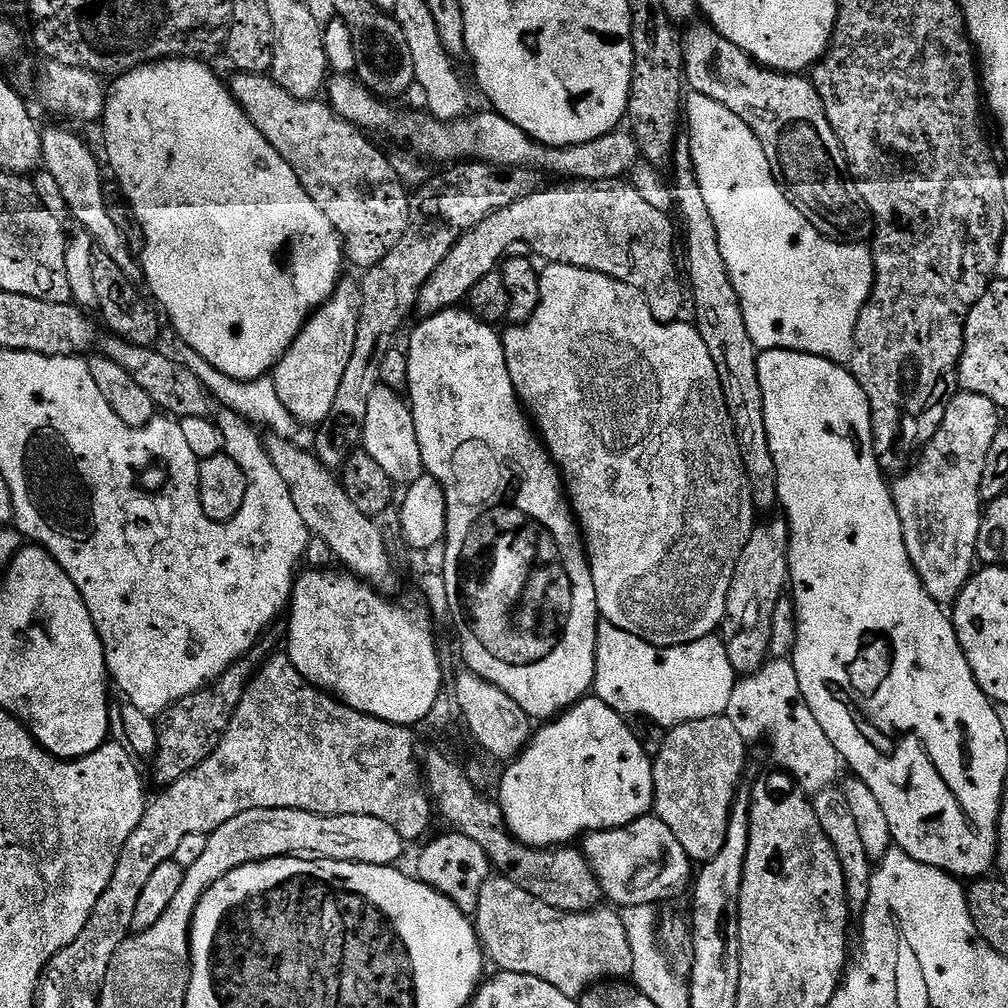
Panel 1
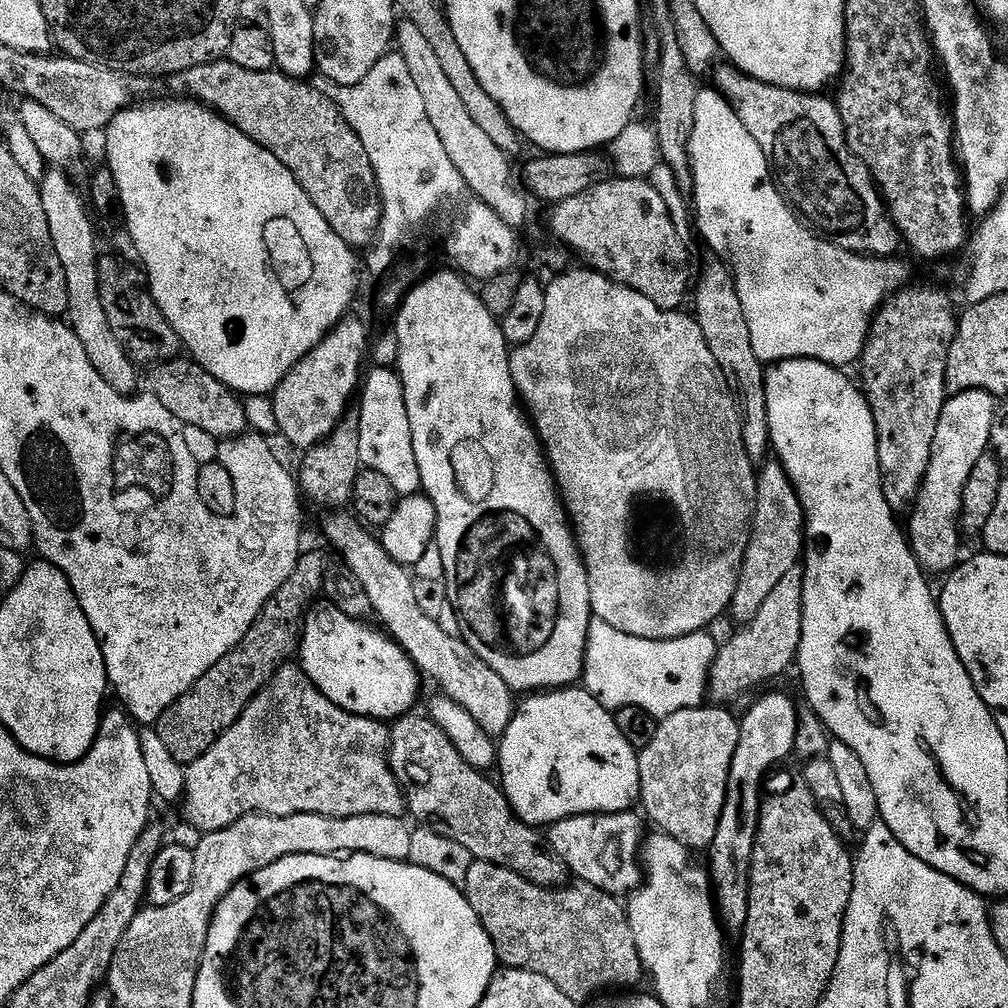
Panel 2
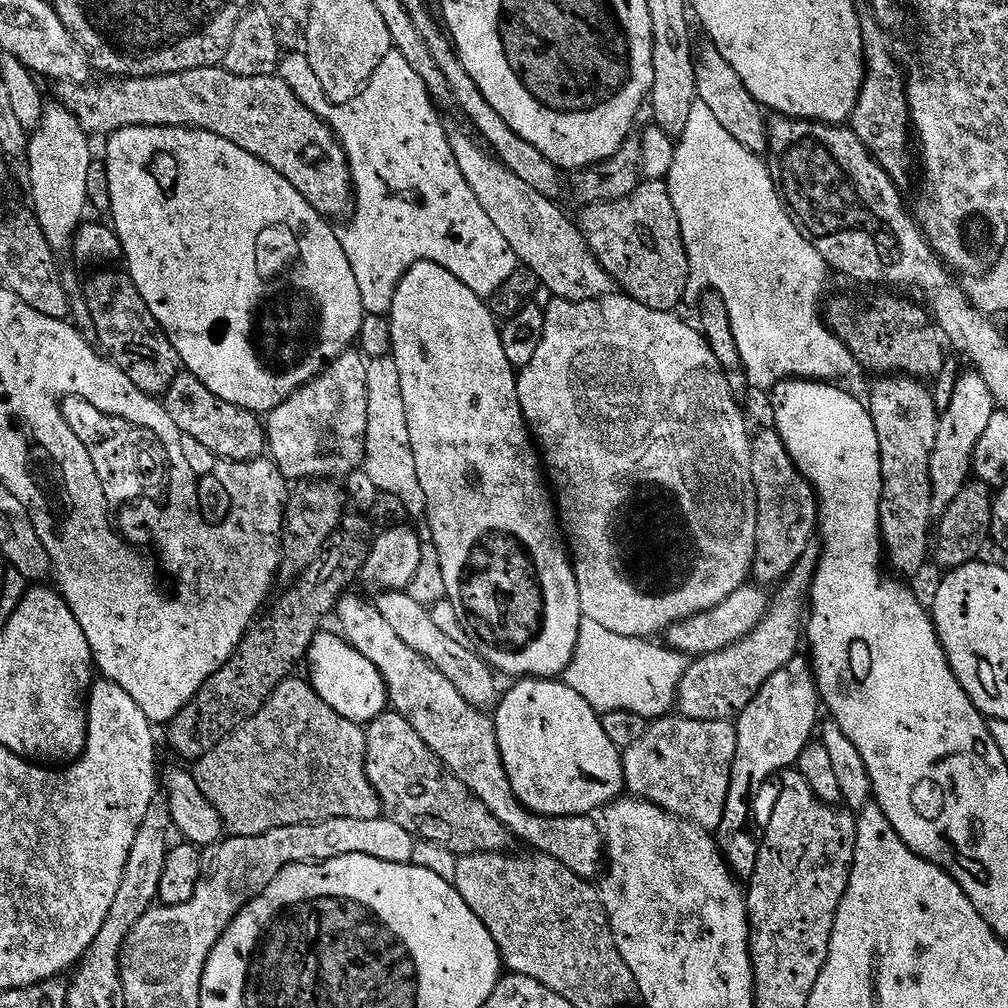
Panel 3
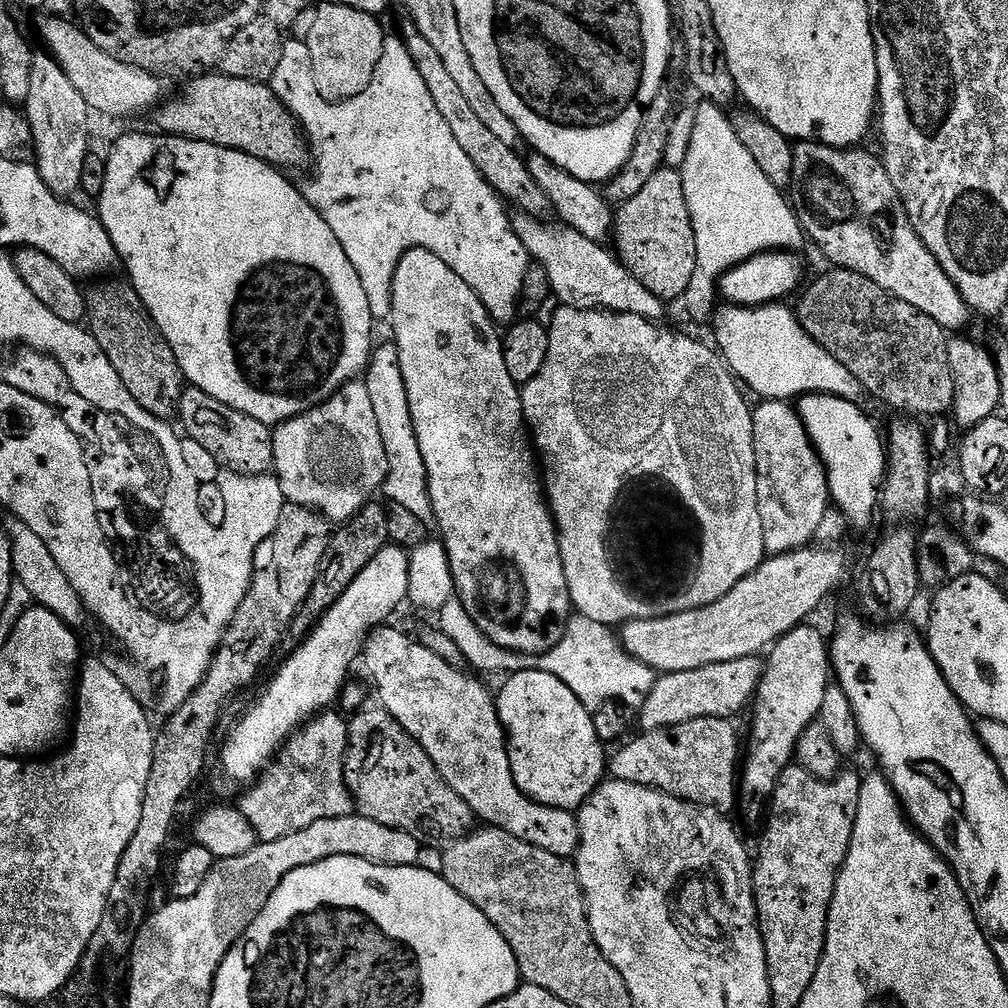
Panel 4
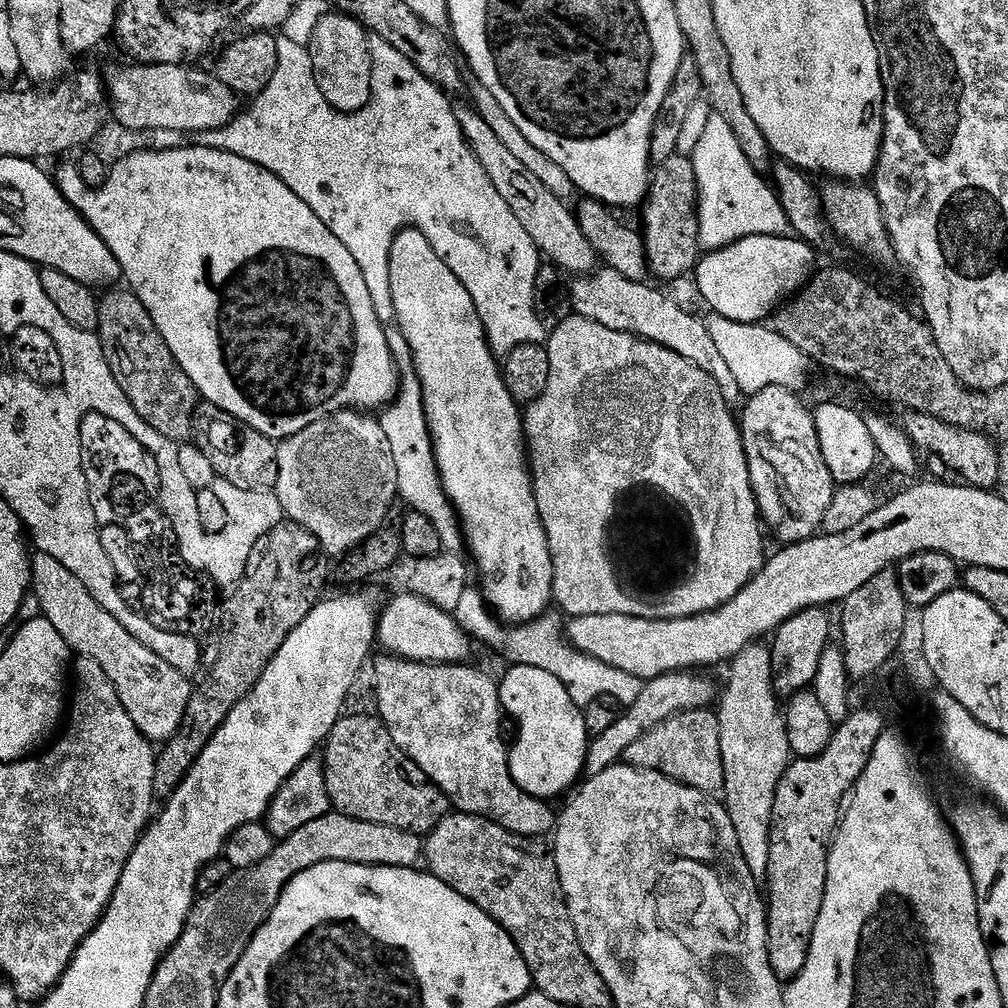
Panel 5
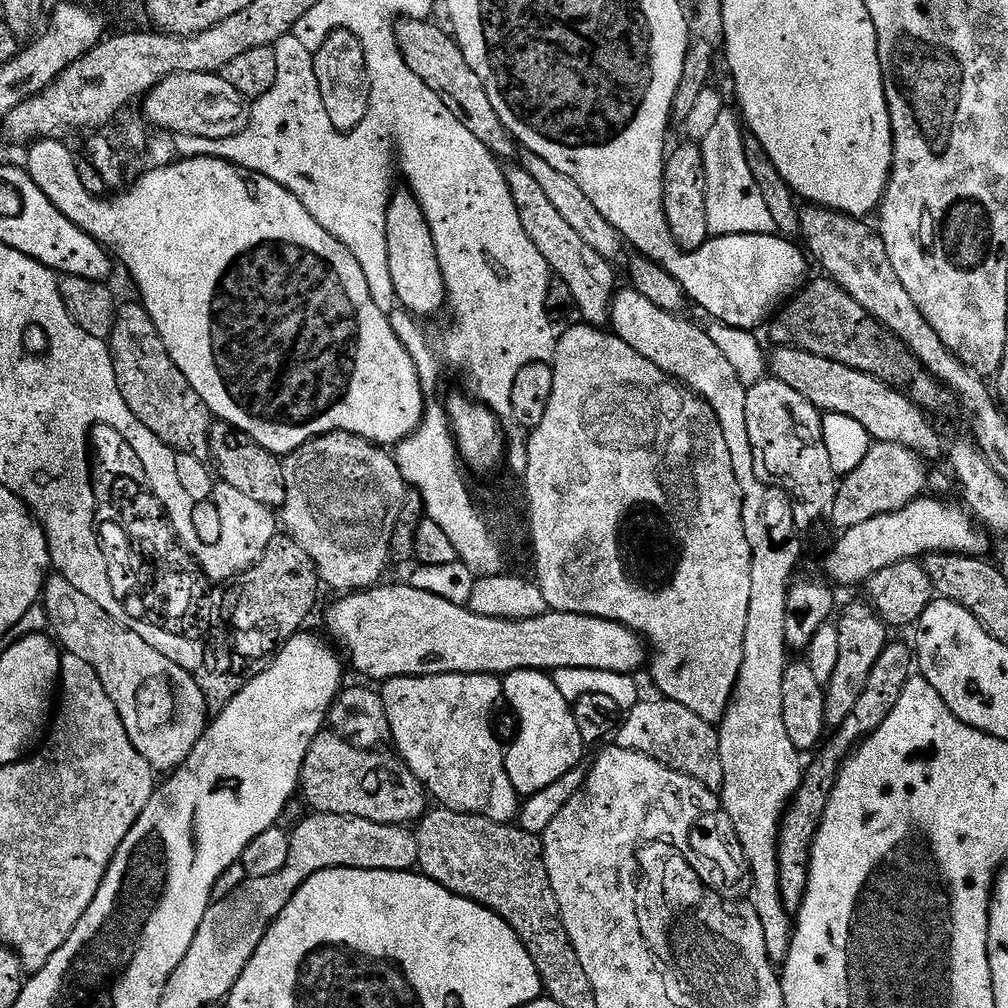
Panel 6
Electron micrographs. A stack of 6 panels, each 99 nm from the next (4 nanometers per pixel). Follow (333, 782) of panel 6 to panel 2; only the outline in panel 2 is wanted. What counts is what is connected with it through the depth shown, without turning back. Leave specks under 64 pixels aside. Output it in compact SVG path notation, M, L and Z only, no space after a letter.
M409 714L400 717L390 728L388 745L388 764L404 793L407 811L421 825L432 828L440 835L453 839L470 852L474 860L485 860L494 866L502 866L506 870L514 870L526 882L534 882L534 886L543 888L563 888L569 883L570 873L566 862L558 858L556 851L550 846L547 835L539 827L526 824L516 817L515 810L504 796L504 790L495 779L487 780L481 769L470 766L462 754L446 738L443 730L427 715Z

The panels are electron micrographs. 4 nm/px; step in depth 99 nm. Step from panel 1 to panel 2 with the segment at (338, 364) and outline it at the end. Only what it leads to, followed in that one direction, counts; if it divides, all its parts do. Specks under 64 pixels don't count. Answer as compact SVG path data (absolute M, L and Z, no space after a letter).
M349 314L343 320L338 321L326 334L322 342L318 342L318 346L314 346L314 350L306 358L302 358L290 370L290 374L286 374L286 378L282 378L282 382L271 393L274 414L277 416L277 426L279 435L284 435L294 447L299 450L307 450L320 444L328 436L331 436L339 426L340 421L344 419L349 411L350 405L353 403L354 397L357 395L358 389L362 384L362 370L364 360L366 364L366 353L370 348L370 339L368 340L368 328L359 320L355 314Z

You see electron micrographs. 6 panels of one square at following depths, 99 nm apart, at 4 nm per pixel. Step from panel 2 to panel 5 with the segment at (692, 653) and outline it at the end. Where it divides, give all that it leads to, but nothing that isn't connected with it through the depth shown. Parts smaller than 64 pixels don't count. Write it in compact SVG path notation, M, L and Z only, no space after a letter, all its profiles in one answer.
M556 610L545 612L530 624L513 627L508 638L507 659L512 659L513 665L544 668L546 674L554 674L554 678L566 686L570 698L581 710L605 698L620 706L633 704L638 699L642 681L626 674L626 670L614 670L614 666L608 666L606 662L600 662L598 658L587 656L571 646L564 633L565 628L565 617Z

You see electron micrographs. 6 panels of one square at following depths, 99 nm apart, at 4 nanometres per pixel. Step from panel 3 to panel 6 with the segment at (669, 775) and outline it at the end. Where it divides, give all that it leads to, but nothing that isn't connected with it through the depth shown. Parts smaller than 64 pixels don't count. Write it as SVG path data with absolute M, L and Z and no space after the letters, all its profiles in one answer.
M663 698L655 699L641 699L640 703L627 709L622 723L614 733L615 747L653 756L670 770L702 782L702 786L706 786L714 794L720 793L724 785L724 775L717 725L698 718L694 710L678 702Z

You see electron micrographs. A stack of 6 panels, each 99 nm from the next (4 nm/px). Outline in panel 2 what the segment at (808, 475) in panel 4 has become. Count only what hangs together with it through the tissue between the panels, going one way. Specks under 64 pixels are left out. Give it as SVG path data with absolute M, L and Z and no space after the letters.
M779 462L765 463L758 472L756 516L752 520L750 542L746 546L746 558L730 609L730 616L737 620L737 625L749 624L756 617L758 610L762 610L762 602L766 602L778 581L801 563L805 547L804 507L796 487Z

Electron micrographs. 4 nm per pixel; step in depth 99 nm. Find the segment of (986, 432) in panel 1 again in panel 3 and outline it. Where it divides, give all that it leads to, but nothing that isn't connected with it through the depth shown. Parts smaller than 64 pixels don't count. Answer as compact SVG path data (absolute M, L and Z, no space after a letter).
M968 370L961 375L954 388L954 396L950 398L949 409L940 414L940 425L938 426L938 438L934 442L934 454L930 458L930 482L932 483L932 511L943 514L948 509L950 502L962 494L962 490L970 483L973 475L972 459L978 446L978 438L982 438L990 418L998 411L994 398L990 394L990 386L982 382L979 372Z

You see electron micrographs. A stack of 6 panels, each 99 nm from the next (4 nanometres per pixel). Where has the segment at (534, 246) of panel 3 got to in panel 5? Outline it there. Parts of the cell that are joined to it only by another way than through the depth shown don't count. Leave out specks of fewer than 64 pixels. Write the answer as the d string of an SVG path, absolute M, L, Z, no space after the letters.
M607 266L597 267L595 272L577 275L573 280L576 281L572 284L571 311L575 315L590 318L590 322L598 322L598 326L629 332L658 346L666 346L666 350L674 350L674 354L682 354L682 358L694 362L694 366L706 370L706 374L718 382L718 390L722 390L729 402L741 399L738 381L718 351L714 338L710 338L710 330L703 319L691 316L682 305L675 304L670 297L651 288L651 283L630 282L630 278L622 278L618 270Z

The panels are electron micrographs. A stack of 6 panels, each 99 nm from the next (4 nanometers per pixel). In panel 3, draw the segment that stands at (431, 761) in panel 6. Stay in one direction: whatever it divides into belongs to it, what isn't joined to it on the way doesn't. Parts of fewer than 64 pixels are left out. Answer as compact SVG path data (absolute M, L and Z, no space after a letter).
M356 590L345 592L336 603L334 620L340 623L339 631L348 643L356 647L357 653L370 658L380 667L384 679L388 682L391 707L400 712L402 718L406 718L406 722L414 726L414 730L418 730L418 736L434 750L436 756L443 761L445 768L458 777L486 808L512 831L513 837L529 844L532 852L540 852L544 856L562 862L562 866L570 866L570 870L574 870L574 874L578 874L584 880L595 881L601 875L606 864L606 836L601 825L597 821L595 824L591 815L543 816L531 812L514 794L514 786L510 786L510 778L506 774L506 766L502 762L502 754L498 746L495 719L485 709L475 708L470 702L466 702L466 698L458 694L458 686L454 686L454 682L450 682L450 678L446 678L442 670L426 662L422 654L410 650L410 646L406 646L406 642L398 638L398 633L391 628L390 622L382 618L382 610L378 610L378 606L371 599L367 600L366 597L359 596Z

